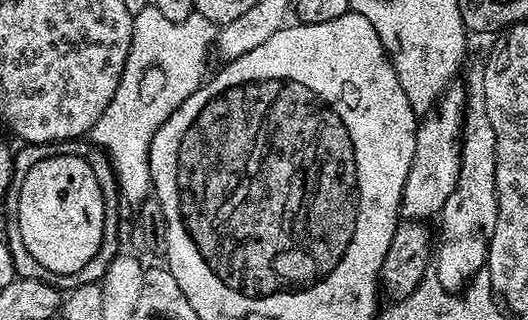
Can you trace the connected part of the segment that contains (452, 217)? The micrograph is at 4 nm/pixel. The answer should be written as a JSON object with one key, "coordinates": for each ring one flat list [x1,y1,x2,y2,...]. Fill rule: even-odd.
{"coordinates":[[466,154,466,160,460,160,458,184,438,215,441,230,440,234,438,230,438,245,434,250,434,277,437,282,448,290,460,292,475,274,485,269,488,241,492,238,497,220,496,166,474,166]]}

